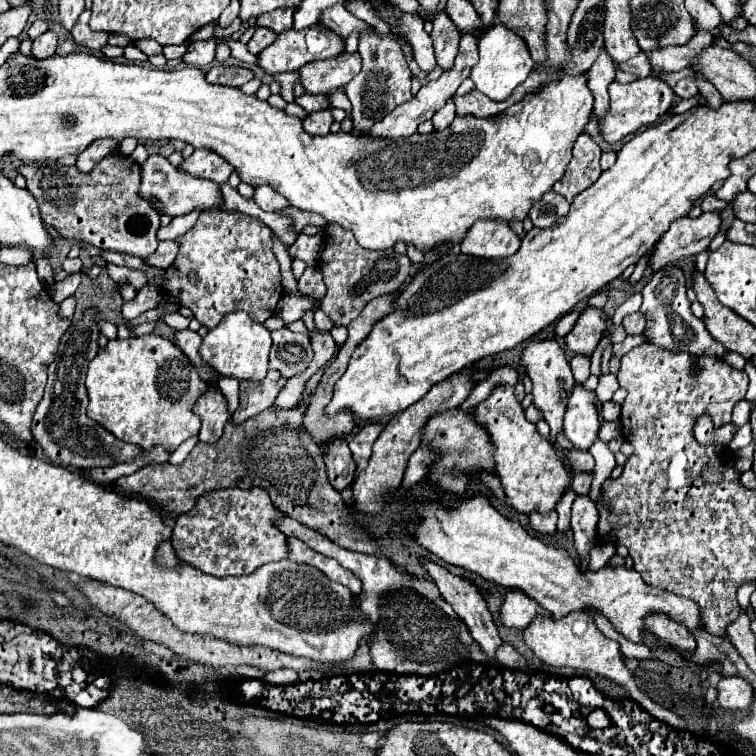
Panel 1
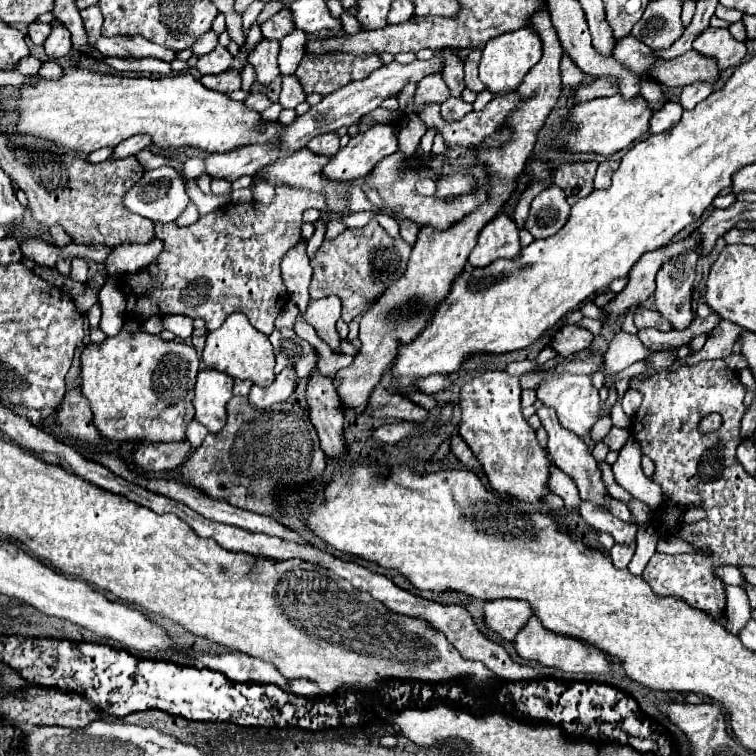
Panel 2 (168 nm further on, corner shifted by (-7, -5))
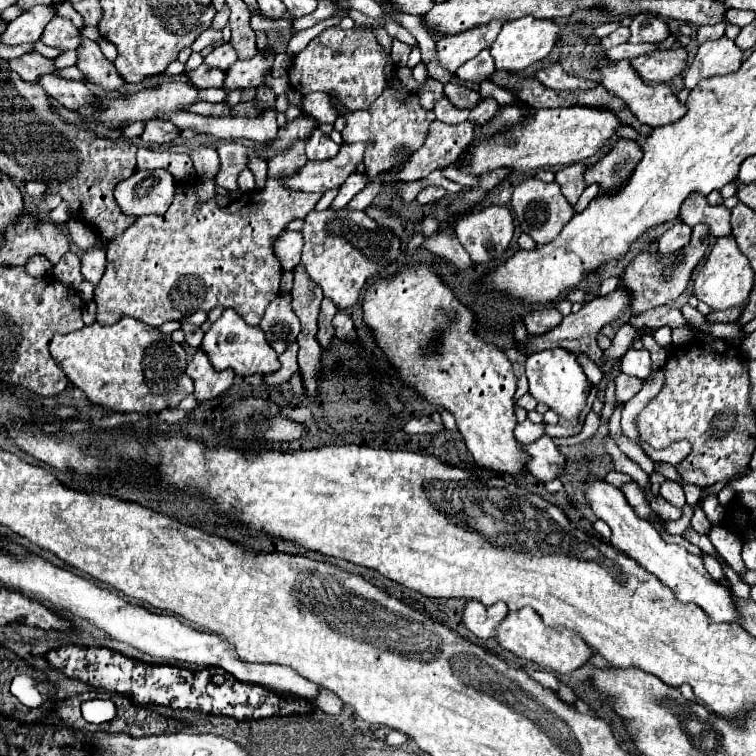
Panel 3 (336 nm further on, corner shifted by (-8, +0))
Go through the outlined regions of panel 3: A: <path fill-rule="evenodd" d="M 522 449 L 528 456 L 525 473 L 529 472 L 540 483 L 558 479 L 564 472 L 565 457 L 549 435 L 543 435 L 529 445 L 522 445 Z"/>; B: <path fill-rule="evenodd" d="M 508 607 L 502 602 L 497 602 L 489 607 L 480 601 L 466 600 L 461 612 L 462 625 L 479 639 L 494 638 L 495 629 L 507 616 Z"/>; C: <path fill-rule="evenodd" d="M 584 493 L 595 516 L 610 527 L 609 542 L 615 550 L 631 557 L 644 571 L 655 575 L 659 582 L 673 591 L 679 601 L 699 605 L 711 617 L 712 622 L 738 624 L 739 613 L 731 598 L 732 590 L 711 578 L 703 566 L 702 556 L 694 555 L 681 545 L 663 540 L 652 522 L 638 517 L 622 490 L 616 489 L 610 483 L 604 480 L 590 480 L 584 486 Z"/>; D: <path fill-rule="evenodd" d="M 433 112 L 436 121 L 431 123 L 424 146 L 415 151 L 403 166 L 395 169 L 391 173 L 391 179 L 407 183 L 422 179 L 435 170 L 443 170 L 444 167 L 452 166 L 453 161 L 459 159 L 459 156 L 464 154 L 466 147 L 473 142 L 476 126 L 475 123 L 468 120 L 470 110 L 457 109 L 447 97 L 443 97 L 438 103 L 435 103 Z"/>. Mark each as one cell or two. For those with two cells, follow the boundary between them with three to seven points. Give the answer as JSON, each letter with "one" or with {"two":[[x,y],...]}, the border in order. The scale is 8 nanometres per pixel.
{"A":"one","B":"one","C":"one","D":{"two":[[436,120],[438,119],[448,124],[456,124],[468,120]]}}

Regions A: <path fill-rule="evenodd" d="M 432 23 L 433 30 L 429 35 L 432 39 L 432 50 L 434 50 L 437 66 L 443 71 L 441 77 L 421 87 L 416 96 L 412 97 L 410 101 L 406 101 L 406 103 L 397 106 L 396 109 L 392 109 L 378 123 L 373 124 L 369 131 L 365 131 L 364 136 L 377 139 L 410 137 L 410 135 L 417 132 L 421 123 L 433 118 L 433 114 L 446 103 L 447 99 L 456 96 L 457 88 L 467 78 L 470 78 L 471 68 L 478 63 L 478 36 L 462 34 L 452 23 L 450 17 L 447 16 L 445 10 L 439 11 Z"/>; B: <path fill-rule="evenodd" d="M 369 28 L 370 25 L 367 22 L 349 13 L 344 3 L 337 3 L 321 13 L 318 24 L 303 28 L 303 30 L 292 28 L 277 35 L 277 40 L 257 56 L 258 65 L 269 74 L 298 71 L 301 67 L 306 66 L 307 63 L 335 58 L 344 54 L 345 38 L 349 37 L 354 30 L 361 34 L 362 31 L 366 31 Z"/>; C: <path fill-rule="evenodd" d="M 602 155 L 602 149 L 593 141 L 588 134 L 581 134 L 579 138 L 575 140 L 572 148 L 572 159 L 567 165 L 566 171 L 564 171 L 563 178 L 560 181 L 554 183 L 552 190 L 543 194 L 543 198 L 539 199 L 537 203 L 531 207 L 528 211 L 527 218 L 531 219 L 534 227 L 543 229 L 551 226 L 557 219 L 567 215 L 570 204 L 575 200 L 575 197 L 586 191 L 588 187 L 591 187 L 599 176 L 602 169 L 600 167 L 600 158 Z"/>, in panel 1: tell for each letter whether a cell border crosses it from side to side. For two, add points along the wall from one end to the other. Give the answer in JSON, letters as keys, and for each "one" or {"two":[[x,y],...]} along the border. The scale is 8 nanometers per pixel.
{"A":{"two":[[462,34],[458,42],[453,65],[449,70],[443,72]]},"B":{"two":[[318,24],[320,23],[324,27],[334,30],[344,38]]},"C":{"two":[[551,190],[558,192],[570,203]]}}

